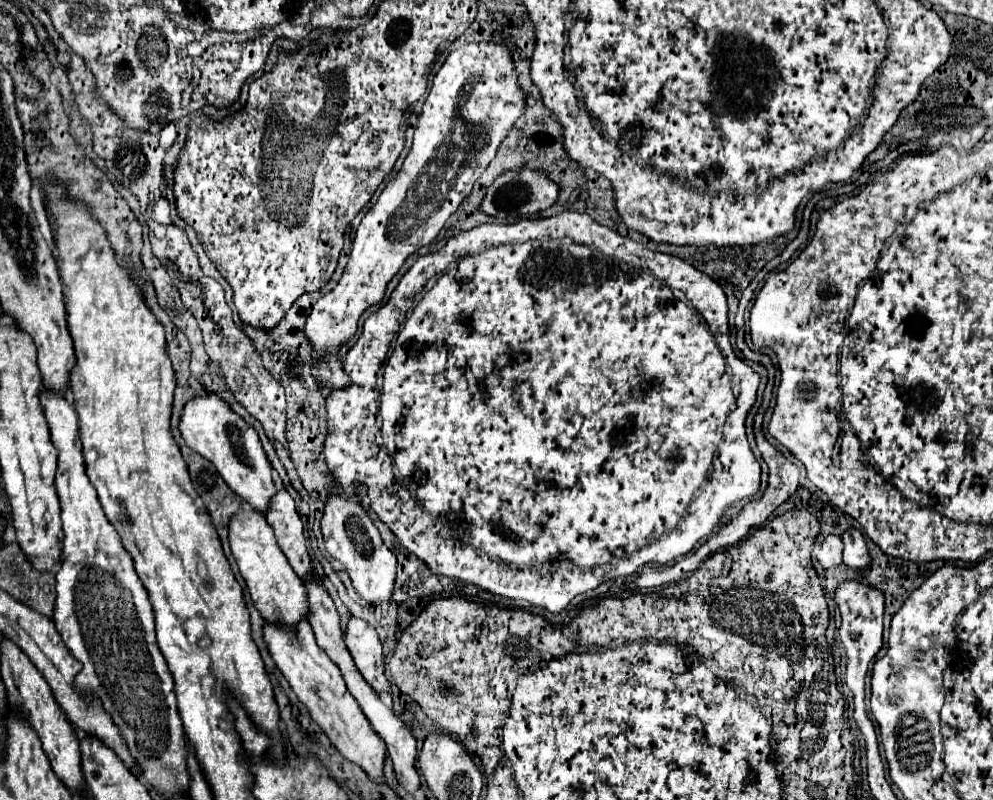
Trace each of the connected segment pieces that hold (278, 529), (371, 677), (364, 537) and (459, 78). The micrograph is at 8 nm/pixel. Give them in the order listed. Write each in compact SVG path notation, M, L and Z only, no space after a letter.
M282 483L276 485L276 495L272 497L272 505L268 505L266 519L274 527L278 545L288 557L298 577L304 579L308 573L314 573L310 557L308 557L308 549L306 549L304 525L300 521L292 495L286 491Z
M350 617L346 627L346 647L354 659L354 665L364 675L374 691L388 691L390 683L384 675L384 655L382 643L374 627L370 627L364 619Z
M330 495L320 527L326 551L344 565L356 593L366 601L392 601L396 585L396 555L382 543L378 527L358 505L358 499Z
M486 41L468 43L448 55L448 59L444 61L444 65L440 67L440 71L436 73L432 81L430 95L424 101L422 115L416 123L414 141L412 141L410 153L404 159L402 169L386 185L376 205L364 215L360 227L356 229L350 261L346 265L342 279L338 281L334 291L326 293L322 299L314 303L312 313L306 321L304 333L312 341L314 351L320 357L318 363L314 365L314 377L320 389L340 389L350 383L348 375L342 371L342 363L338 361L338 355L336 355L338 347L356 333L362 311L382 301L388 281L398 273L406 257L418 251L420 247L430 245L436 239L446 219L470 195L472 185L484 173L488 163L494 159L498 145L502 143L502 139L506 137L514 121L522 115L522 111L524 111L524 95L518 89L512 57L504 45L486 43Z

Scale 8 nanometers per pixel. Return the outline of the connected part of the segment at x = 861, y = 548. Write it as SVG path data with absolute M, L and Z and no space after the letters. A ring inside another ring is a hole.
M848 527L846 533L842 533L844 541L844 563L852 569L864 569L870 563L866 541L860 529Z

